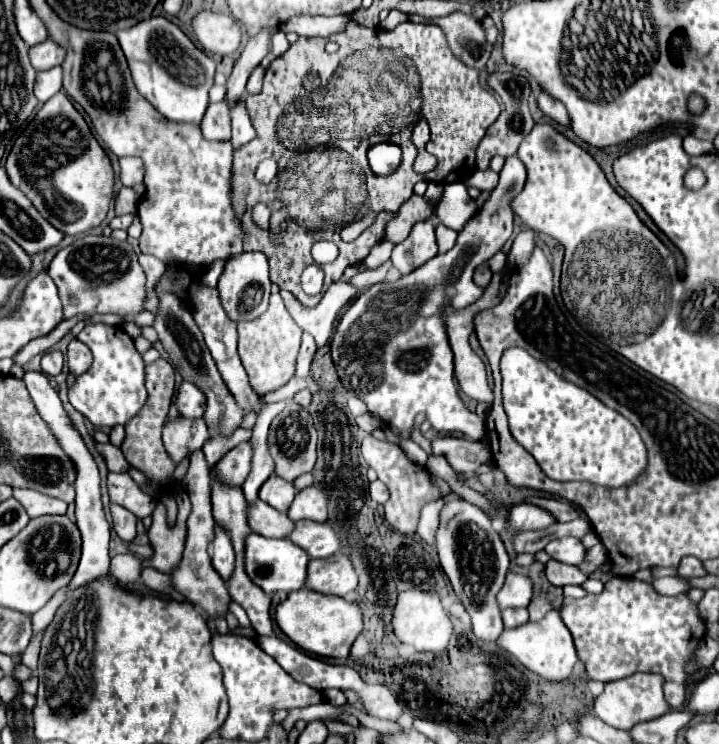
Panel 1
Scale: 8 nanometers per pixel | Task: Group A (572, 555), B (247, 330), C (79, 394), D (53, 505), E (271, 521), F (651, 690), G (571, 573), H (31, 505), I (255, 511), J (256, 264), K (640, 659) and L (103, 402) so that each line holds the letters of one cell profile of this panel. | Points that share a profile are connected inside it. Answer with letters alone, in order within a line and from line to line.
A
B
C L
D H
E I
F
G
J
K

